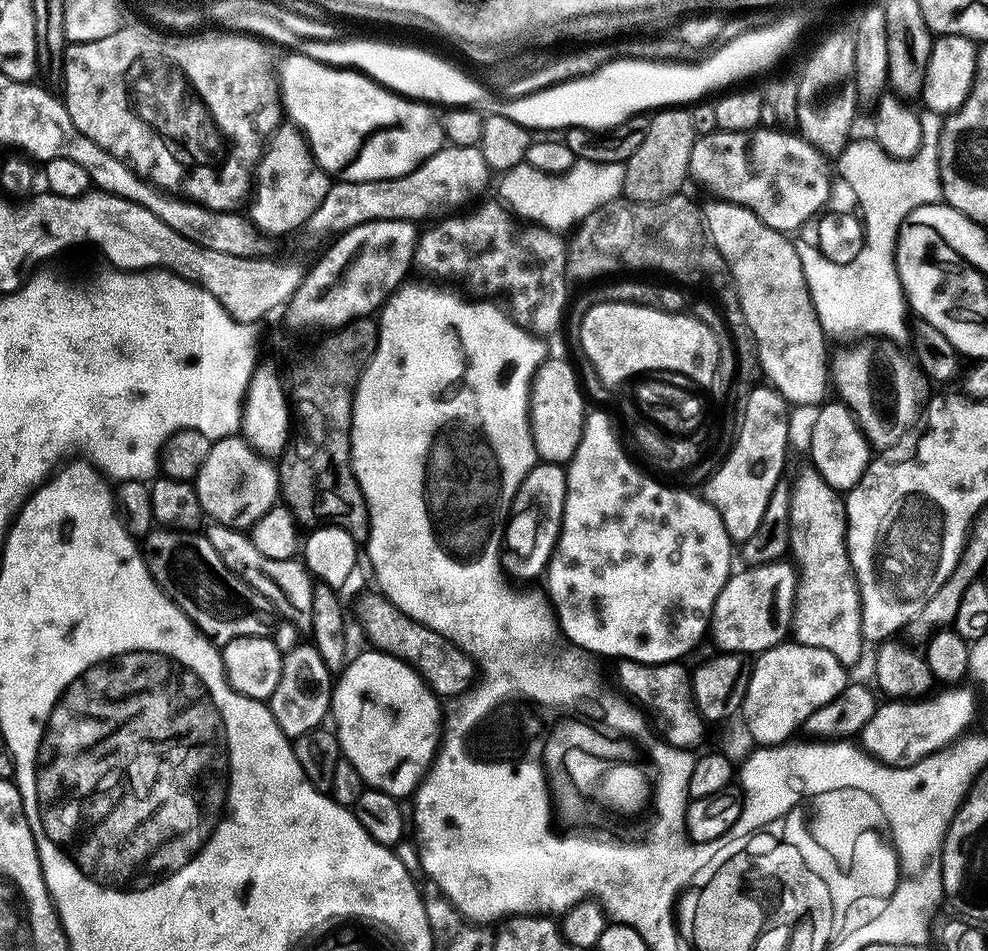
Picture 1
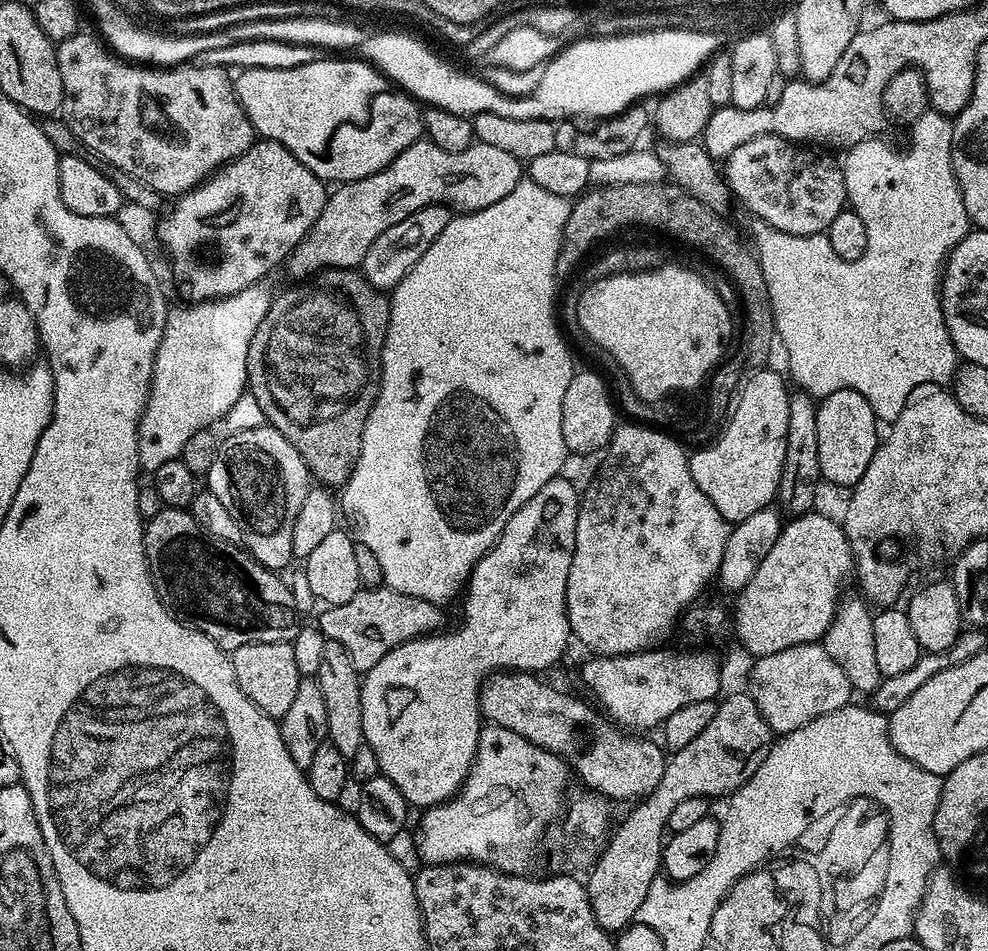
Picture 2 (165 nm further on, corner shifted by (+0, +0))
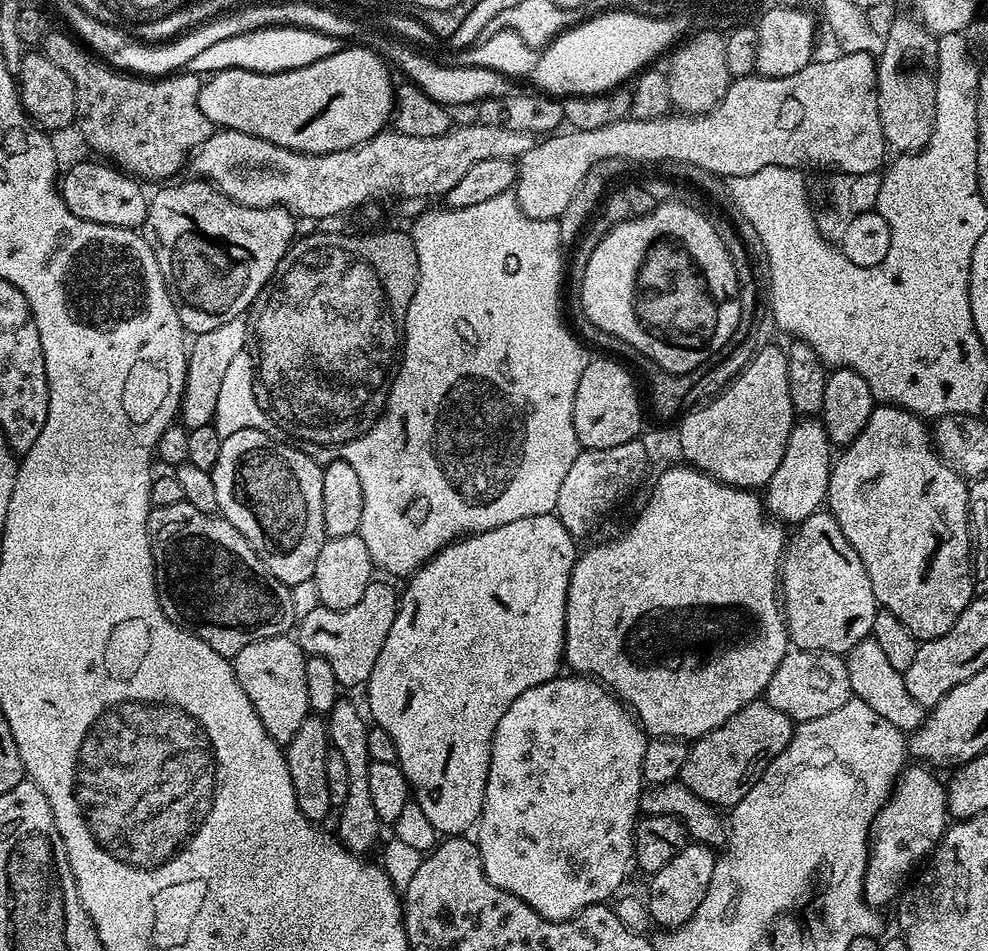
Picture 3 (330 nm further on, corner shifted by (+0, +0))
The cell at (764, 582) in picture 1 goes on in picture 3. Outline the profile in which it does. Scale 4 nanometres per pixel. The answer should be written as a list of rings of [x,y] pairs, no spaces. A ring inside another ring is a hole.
[[[821,510],[810,514],[801,524],[795,525],[796,532],[787,537],[784,559],[780,561],[779,591],[782,593],[784,621],[788,627],[788,638],[793,649],[802,652],[847,652],[872,635],[878,605],[874,598],[874,586],[870,586],[870,574],[858,558],[858,550],[846,542],[842,526],[838,526],[831,512]]]

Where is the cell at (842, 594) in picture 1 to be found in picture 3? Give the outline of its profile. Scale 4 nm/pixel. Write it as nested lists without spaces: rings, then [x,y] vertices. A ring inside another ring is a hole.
[[[869,638],[858,642],[847,652],[844,665],[850,674],[850,690],[855,699],[866,702],[866,706],[870,706],[874,714],[886,718],[886,722],[890,722],[902,733],[911,734],[920,727],[926,710],[921,704],[914,702],[914,698],[910,698],[910,694],[906,691],[903,672],[890,666],[886,653],[878,647],[876,640]]]

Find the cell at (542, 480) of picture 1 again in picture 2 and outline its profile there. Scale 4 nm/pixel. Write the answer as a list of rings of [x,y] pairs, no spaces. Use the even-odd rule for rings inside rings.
[[[563,475],[554,477],[527,500],[506,522],[492,549],[476,563],[462,592],[464,617],[460,632],[444,630],[406,642],[363,673],[360,689],[364,742],[378,757],[380,775],[390,778],[413,808],[427,810],[442,804],[464,785],[478,750],[482,727],[479,690],[484,679],[497,670],[544,674],[568,648],[566,578],[570,578],[581,493],[564,479]]]

